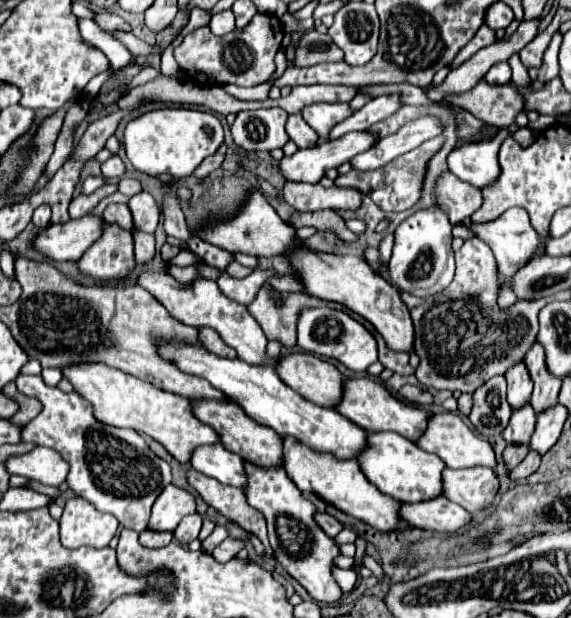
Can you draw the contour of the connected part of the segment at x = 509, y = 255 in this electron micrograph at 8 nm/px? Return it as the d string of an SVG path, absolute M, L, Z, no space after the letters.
M513 207L513 209L505 211L499 219L493 219L489 223L469 223L469 225L459 223L459 227L467 227L469 231L475 233L475 237L479 237L481 241L485 241L491 247L491 251L497 259L497 265L499 265L499 277L507 279L505 281L507 285L501 289L501 295L498 297L498 305L503 309L511 307L515 303L515 297L513 297L513 291L509 291L509 279L519 267L523 267L531 259L531 255L539 247L539 237L529 223L529 215L521 207Z

